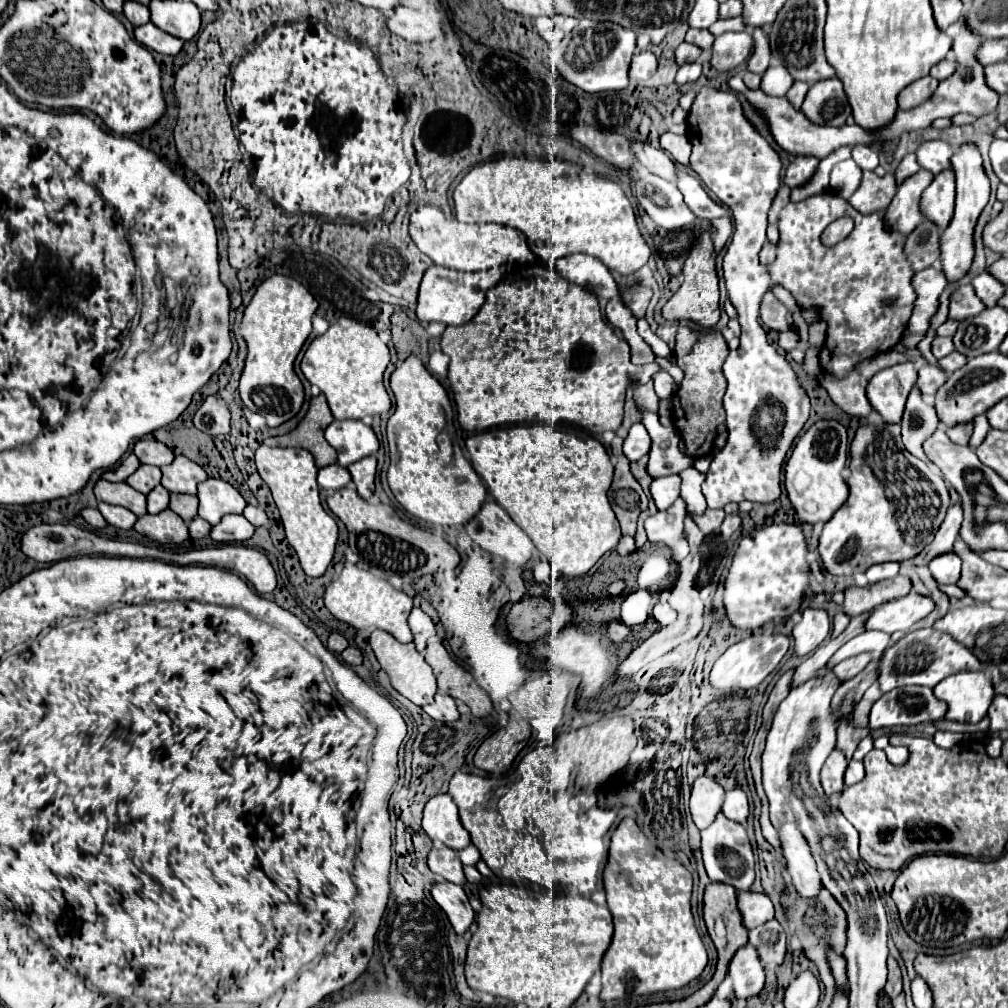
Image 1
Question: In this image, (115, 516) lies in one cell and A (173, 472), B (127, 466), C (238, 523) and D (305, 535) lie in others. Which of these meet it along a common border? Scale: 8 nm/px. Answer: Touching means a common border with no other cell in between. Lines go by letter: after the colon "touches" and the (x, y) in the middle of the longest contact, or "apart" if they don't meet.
A: apart
B: apart
C: apart
D: apart

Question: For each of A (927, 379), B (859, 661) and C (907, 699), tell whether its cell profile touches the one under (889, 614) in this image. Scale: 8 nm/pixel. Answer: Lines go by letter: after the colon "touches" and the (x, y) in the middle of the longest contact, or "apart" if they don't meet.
A: apart
B: apart
C: apart

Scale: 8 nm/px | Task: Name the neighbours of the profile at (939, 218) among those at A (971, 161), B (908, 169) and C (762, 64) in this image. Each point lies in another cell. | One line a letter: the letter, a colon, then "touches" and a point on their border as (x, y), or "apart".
A: touches (954, 199)
B: apart
C: apart

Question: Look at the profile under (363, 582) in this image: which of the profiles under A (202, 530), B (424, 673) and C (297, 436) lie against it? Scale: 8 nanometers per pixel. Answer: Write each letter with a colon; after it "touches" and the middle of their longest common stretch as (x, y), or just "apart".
A: apart
B: touches (391, 635)
C: apart

